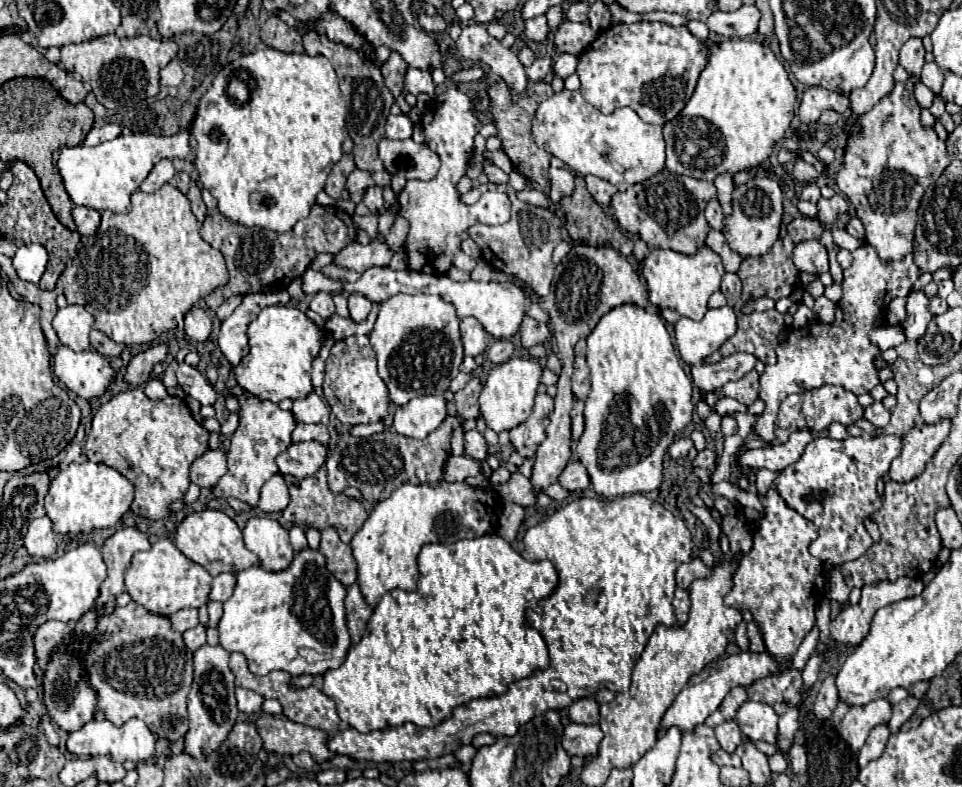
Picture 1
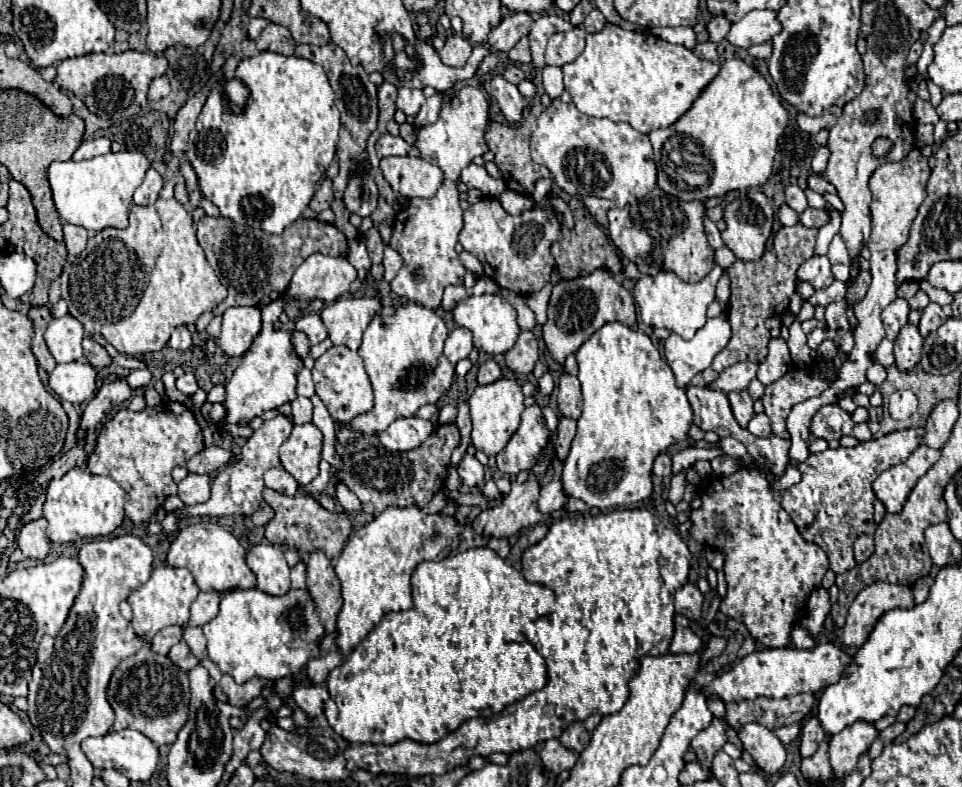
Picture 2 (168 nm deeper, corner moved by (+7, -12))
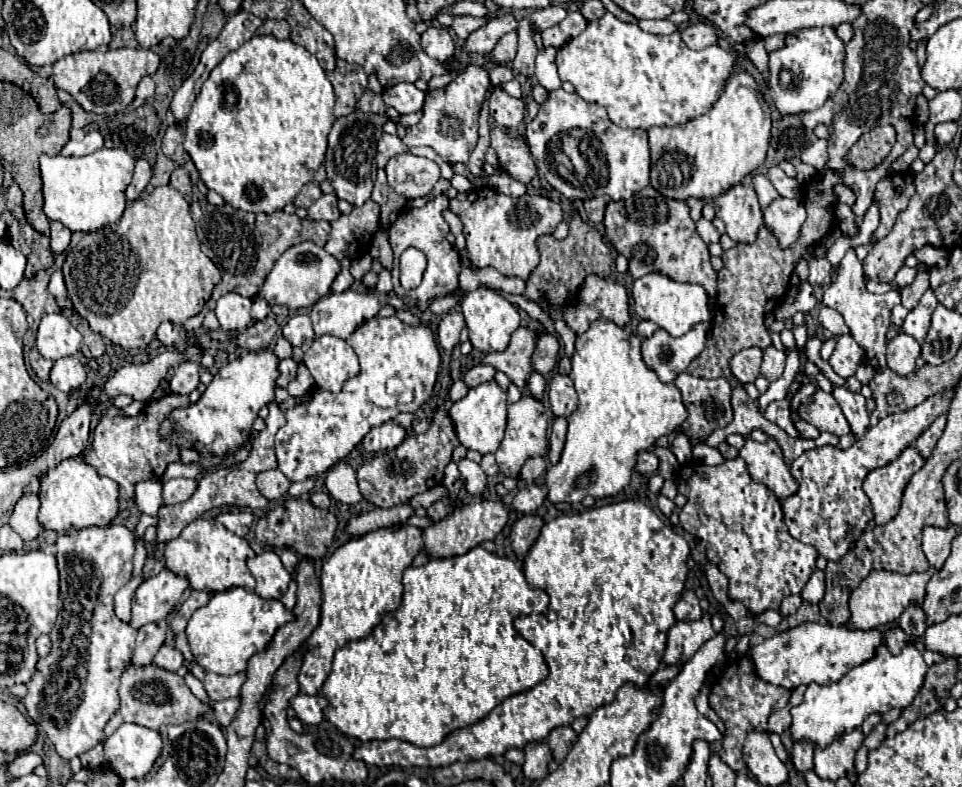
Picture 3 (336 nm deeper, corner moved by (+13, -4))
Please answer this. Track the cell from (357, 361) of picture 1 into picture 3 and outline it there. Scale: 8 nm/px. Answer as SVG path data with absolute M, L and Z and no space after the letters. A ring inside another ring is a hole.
M319 336L303 354L303 364L309 368L315 384L323 390L339 392L343 382L359 372L355 350L341 338Z

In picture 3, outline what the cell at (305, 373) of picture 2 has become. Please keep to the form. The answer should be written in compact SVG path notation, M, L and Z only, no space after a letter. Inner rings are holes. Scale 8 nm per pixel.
M285 358L285 360L279 360L277 370L279 370L277 386L287 388L287 384L289 384L289 382L295 378L295 374L297 374L297 364L295 364L291 358Z

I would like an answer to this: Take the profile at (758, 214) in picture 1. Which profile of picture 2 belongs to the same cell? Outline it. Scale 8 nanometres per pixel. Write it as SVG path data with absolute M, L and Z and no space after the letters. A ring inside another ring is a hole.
M749 188L741 192L735 200L725 204L725 222L727 228L721 232L721 238L725 246L739 258L739 260L759 260L765 252L765 244L771 236L771 226L773 226L773 204L771 200L759 190L759 188Z

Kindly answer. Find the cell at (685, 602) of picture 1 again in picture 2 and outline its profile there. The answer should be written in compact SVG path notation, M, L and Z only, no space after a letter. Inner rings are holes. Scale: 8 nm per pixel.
M675 614L675 636L673 636L673 640L671 640L669 652L673 652L673 654L681 654L681 652L693 654L693 652L697 652L701 646L703 646L703 642L701 642L701 638L689 628L689 620L687 620L683 614Z

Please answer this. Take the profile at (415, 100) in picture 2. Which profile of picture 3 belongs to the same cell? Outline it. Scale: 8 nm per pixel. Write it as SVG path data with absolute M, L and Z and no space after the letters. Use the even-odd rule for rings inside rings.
M395 84L383 90L385 106L393 106L399 114L419 112L425 100L425 92L417 90L415 84Z

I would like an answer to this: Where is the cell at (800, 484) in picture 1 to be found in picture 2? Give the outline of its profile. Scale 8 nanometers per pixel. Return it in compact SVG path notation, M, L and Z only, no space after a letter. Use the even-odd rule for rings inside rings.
M923 428L901 430L883 438L871 438L853 448L835 448L809 458L799 466L801 482L783 492L781 506L791 516L805 540L817 544L829 558L829 570L843 574L857 566L853 542L861 534L875 532L873 520L873 480L887 468L901 464L921 444Z

